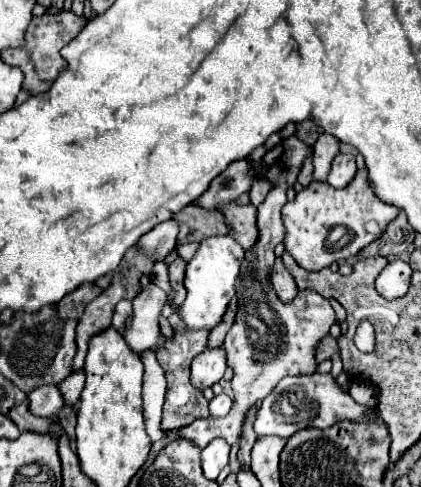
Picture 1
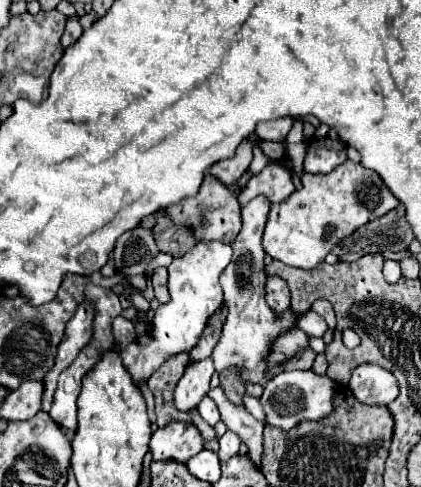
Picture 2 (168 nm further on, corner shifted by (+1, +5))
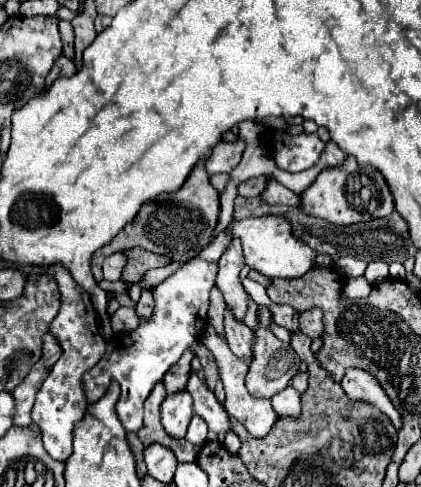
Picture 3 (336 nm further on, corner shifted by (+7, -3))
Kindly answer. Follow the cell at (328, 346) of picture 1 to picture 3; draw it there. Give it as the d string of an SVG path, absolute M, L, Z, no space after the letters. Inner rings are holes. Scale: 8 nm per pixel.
M229 310L225 312L225 336L227 336L227 344L231 348L231 352L243 360L245 364L251 364L253 360L253 344L255 344L255 336L253 330L245 324L239 324Z

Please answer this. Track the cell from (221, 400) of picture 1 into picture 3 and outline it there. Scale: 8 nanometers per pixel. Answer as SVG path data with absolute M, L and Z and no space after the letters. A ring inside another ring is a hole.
M195 414L195 416L191 418L191 424L189 424L189 430L187 430L187 436L185 436L185 438L187 438L189 442L193 442L193 444L201 444L201 442L205 442L207 432L209 432L209 428L205 426L205 420Z

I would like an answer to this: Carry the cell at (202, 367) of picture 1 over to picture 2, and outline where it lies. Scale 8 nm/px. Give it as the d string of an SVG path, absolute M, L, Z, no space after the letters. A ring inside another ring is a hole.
M205 358L203 362L195 362L195 364L187 366L187 370L185 370L183 378L177 382L177 388L173 394L173 402L175 402L177 410L189 412L189 410L197 408L197 404L209 392L209 380L211 380L213 372L215 372L215 368L213 368L211 358Z

